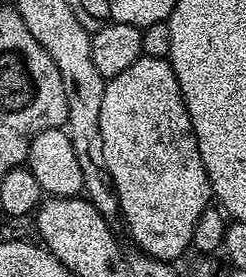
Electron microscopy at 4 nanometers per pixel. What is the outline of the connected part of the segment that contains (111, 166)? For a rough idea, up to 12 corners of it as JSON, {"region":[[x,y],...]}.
{"region":[[106,80],[101,145],[138,250],[176,261],[212,202],[181,85]]}

